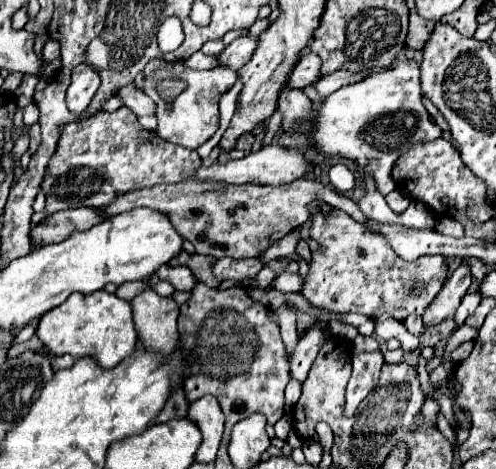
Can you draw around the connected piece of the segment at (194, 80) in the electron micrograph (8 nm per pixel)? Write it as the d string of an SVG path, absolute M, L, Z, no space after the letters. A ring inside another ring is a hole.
M176 61L172 65L156 69L150 77L144 79L142 91L156 103L156 119L158 119L158 129L156 133L174 145L186 147L186 149L198 149L202 143L206 143L218 129L220 121L220 111L218 111L218 101L222 93L226 93L232 85L236 83L236 71L226 69L226 67L216 67L210 71L196 71L196 69L186 69L184 61ZM160 79L184 79L188 83L188 89L168 107L160 95L156 93L156 83Z

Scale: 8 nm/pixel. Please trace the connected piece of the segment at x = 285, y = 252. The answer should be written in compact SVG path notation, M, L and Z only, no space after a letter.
M296 229L296 231L288 233L284 239L276 241L274 245L270 245L270 249L266 249L266 253L262 253L258 259L260 259L262 263L268 263L268 261L278 259L278 257L294 257L294 255L296 255L294 249L296 249L298 239L300 239L300 233L298 233L298 229Z

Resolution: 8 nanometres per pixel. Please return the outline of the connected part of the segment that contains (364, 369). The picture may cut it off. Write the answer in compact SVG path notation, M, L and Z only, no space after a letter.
M380 351L358 353L352 357L352 377L346 389L346 417L352 417L360 405L360 401L378 385L380 367L384 359Z

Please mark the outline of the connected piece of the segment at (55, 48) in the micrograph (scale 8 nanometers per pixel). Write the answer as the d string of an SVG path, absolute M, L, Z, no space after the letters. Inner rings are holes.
M48 37L46 43L44 43L44 47L42 47L42 57L44 57L46 63L50 63L56 57L60 57L60 43Z

